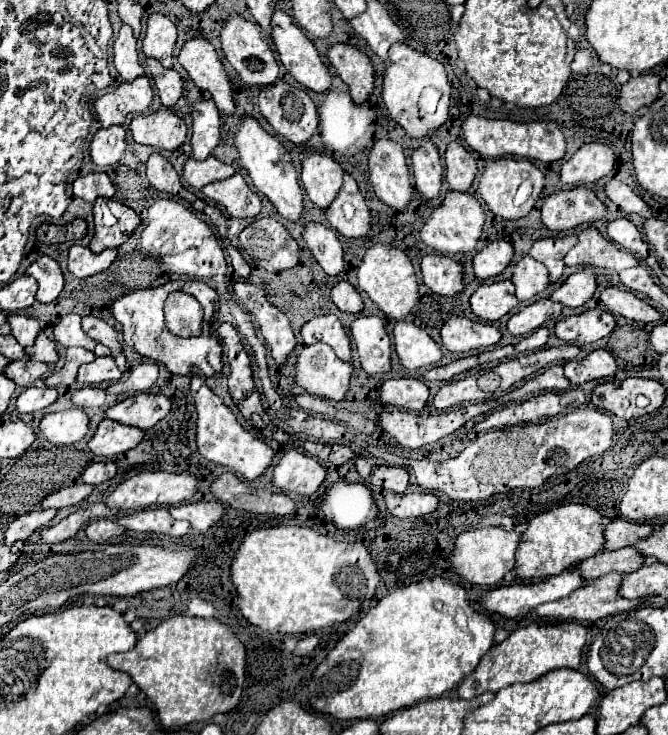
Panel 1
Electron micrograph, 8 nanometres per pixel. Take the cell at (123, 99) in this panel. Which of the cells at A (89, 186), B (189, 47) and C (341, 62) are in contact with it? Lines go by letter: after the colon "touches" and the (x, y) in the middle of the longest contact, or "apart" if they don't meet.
A: apart
B: apart
C: apart

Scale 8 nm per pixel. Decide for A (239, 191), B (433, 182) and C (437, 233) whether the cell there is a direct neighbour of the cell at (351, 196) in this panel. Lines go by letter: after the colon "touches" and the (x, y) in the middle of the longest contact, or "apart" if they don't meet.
A: apart
B: apart
C: apart

